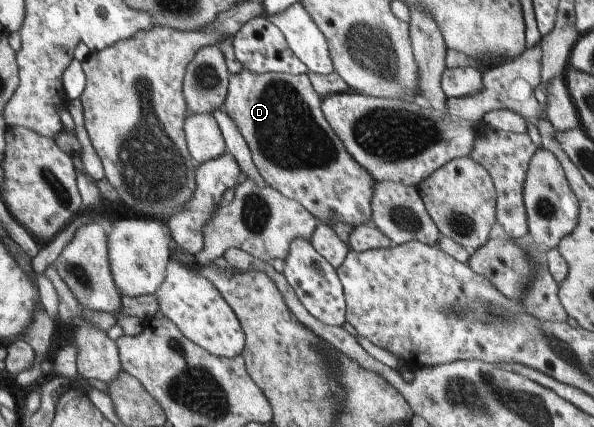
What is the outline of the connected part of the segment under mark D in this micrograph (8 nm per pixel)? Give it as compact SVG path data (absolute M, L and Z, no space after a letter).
M242 69L239 73L231 74L228 77L228 84L226 87L226 94L222 103L222 111L229 115L225 115L226 119L234 120L238 127L241 137L245 140L247 147L250 151L250 156L253 165L259 172L259 175L263 178L263 181L267 186L276 189L281 195L284 195L287 199L291 198L295 200L299 205L303 206L316 220L322 224L329 225L335 218L344 221L349 225L355 227L359 224L369 223L371 210L370 210L370 197L372 189L375 188L375 181L371 179L371 176L363 169L348 153L340 142L340 139L333 133L331 127L327 123L327 120L323 117L320 110L320 101L318 93L311 87L309 78L306 74L291 75L283 72L267 72L264 74L256 74L255 72Z

